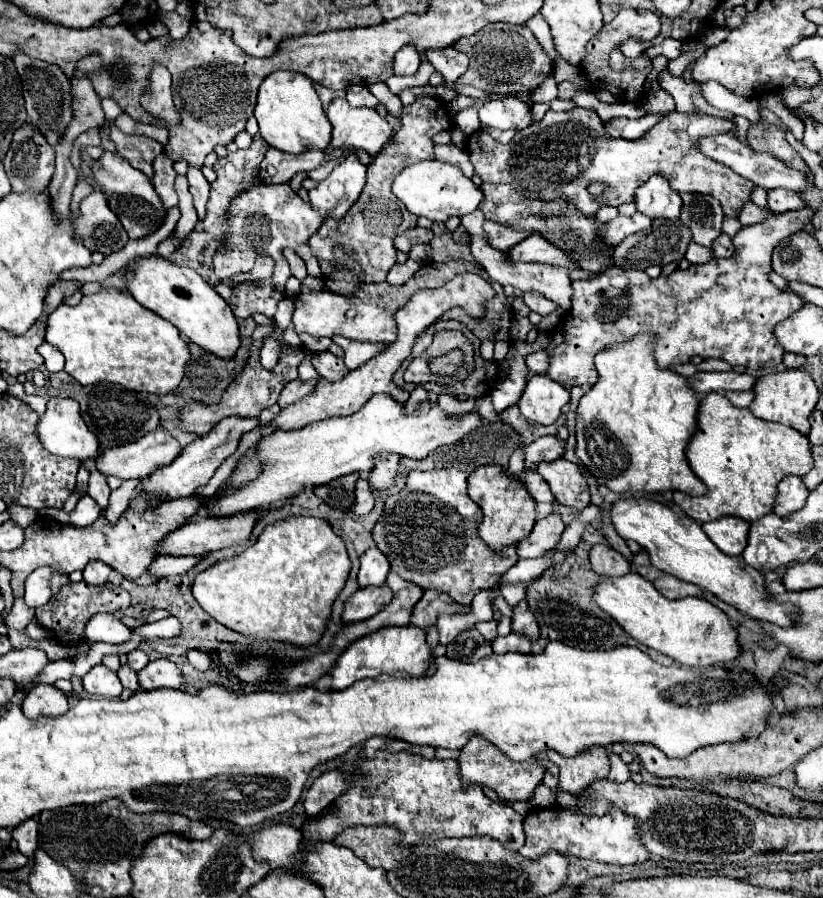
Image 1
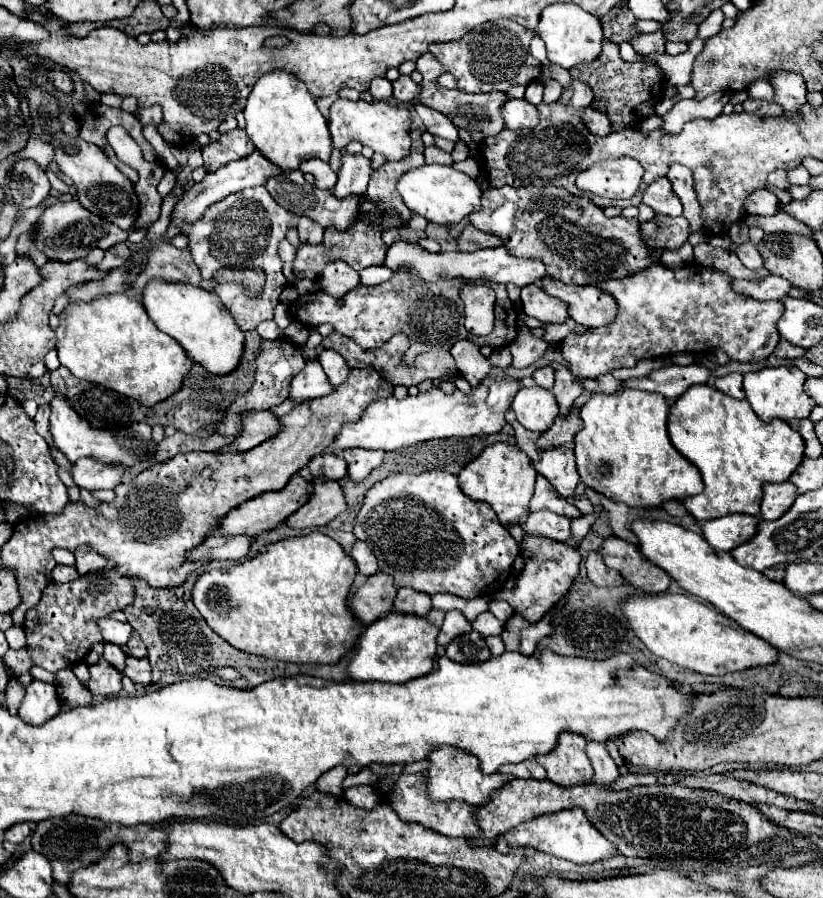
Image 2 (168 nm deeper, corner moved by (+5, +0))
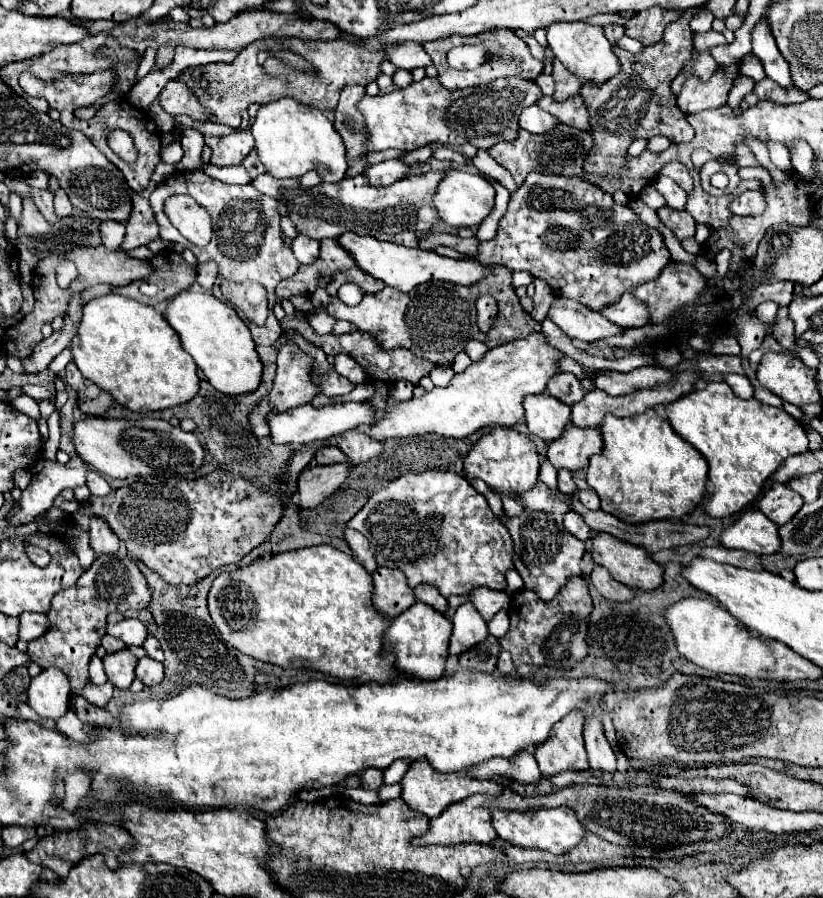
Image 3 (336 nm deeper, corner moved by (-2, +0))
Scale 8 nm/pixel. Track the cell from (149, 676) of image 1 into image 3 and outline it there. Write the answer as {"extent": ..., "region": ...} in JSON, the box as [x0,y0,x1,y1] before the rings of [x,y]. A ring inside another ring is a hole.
{"extent":[135,656,163,686],"region":[[[145,656],[137,662],[137,668],[135,668],[135,674],[137,678],[145,684],[145,686],[153,686],[153,684],[159,684],[163,680],[163,664]]]}

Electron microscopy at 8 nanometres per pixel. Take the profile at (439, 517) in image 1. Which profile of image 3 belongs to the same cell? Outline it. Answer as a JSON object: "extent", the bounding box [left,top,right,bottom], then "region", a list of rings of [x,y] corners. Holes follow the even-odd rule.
{"extent":[347,470,515,598],"region":[[[427,470],[419,474],[405,474],[393,480],[385,490],[375,492],[347,526],[359,530],[369,540],[379,566],[401,570],[407,576],[411,588],[417,584],[431,584],[445,598],[453,594],[467,594],[469,590],[481,586],[491,590],[505,590],[505,574],[515,568],[511,534],[493,516],[485,496],[455,472]]]}

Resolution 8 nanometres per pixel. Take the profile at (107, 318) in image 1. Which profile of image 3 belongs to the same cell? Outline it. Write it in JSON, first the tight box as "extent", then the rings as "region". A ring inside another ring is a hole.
{"extent":[71,294,199,412],"region":[[[107,294],[93,298],[83,308],[83,320],[77,336],[71,340],[73,362],[81,374],[107,390],[119,404],[133,412],[165,410],[183,402],[189,402],[199,390],[199,368],[195,360],[183,350],[179,334],[169,326],[165,316],[147,304],[127,300],[119,294]]]}

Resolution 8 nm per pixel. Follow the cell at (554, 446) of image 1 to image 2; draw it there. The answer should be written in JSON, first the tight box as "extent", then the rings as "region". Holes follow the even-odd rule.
{"extent":[538,404,582,450],"region":[[[574,404],[566,416],[562,416],[562,414],[556,416],[550,430],[538,438],[538,446],[542,450],[546,450],[546,448],[556,448],[566,442],[572,442],[574,436],[580,432],[580,428],[582,428],[582,420],[578,414],[578,406]]]}

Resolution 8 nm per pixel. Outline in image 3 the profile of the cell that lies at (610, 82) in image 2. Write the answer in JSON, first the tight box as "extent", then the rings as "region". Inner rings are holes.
{"extent":[581,8,697,178],"region":[[[687,8],[679,20],[665,28],[663,40],[655,46],[647,46],[643,56],[633,56],[631,52],[613,46],[613,52],[621,62],[619,74],[603,84],[585,84],[581,88],[581,96],[591,114],[591,134],[595,138],[595,146],[585,160],[587,174],[621,178],[627,162],[627,148],[635,138],[665,134],[673,142],[693,140],[693,128],[689,126],[685,114],[679,110],[669,86],[693,54],[693,30],[689,28],[689,22],[695,12],[697,8]]]}

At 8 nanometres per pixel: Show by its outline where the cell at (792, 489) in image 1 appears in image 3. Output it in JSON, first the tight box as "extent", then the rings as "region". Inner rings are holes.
{"extent":[759,484,803,526],"region":[[[773,484],[759,500],[759,510],[777,526],[789,522],[803,506],[803,498],[787,488],[787,484]]]}

